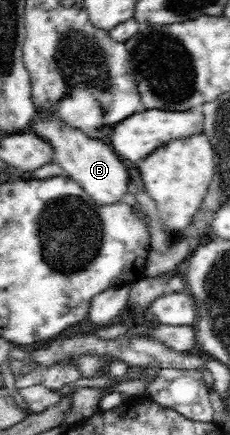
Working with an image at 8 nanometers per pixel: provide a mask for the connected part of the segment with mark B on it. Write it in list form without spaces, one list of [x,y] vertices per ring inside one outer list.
[[[39,115],[27,131],[33,132],[51,144],[55,151],[55,163],[63,167],[65,176],[72,178],[88,198],[99,206],[115,206],[129,192],[131,176],[123,159],[109,146],[107,140],[91,139],[83,131],[65,128],[60,120],[41,120]]]

